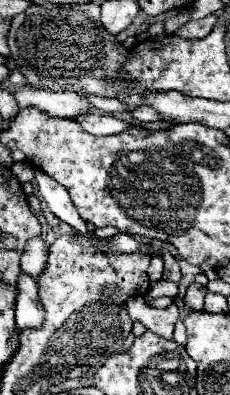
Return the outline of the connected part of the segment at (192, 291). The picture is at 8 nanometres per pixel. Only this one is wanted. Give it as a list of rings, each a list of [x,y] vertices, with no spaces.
[[[192,282],[192,284],[188,286],[186,296],[184,296],[186,308],[190,308],[190,310],[202,310],[202,300],[204,300],[206,292],[208,292],[206,286],[200,286],[198,282]]]

